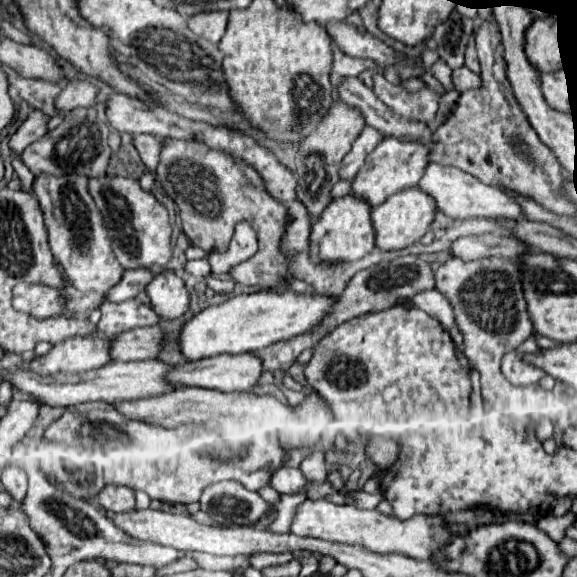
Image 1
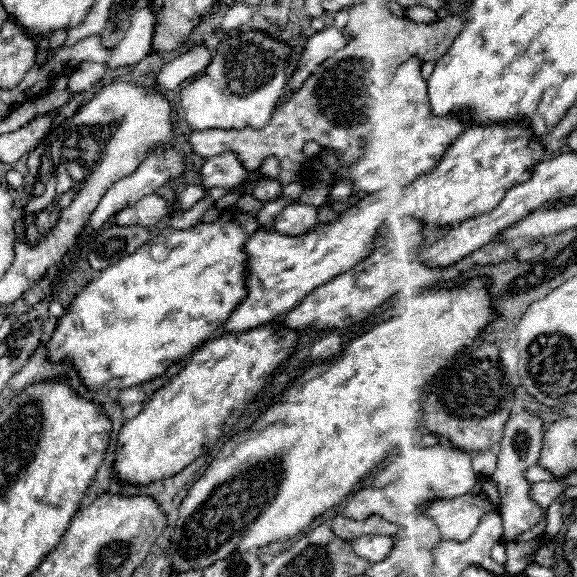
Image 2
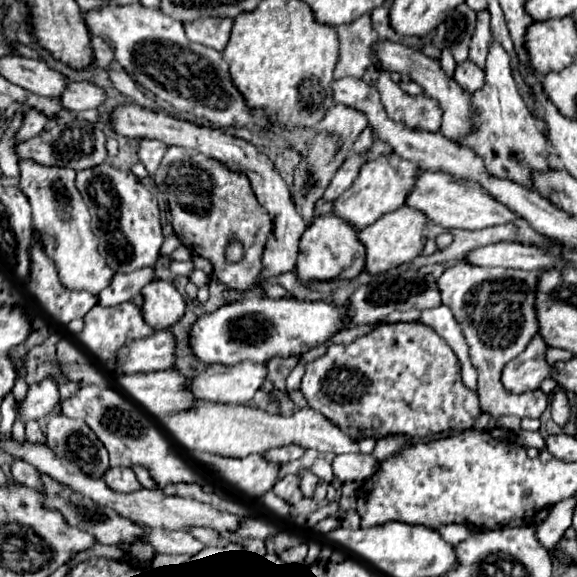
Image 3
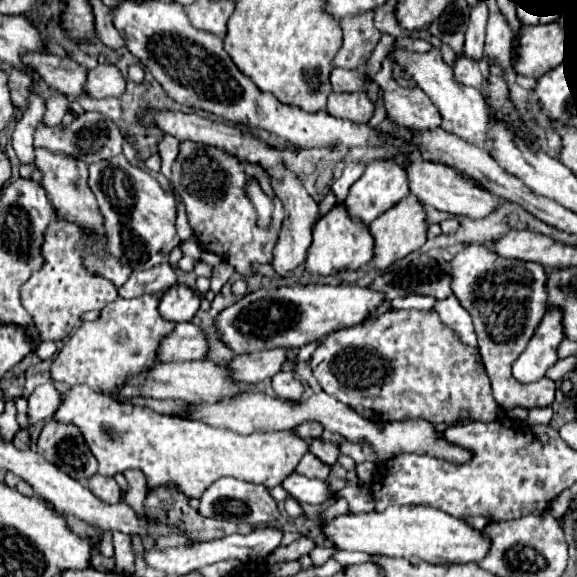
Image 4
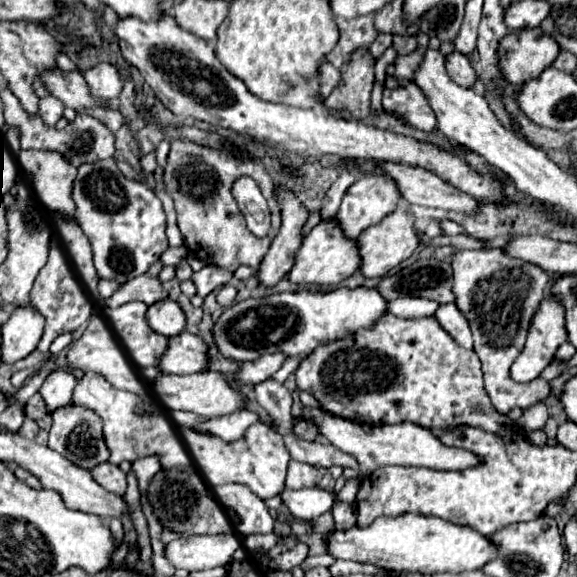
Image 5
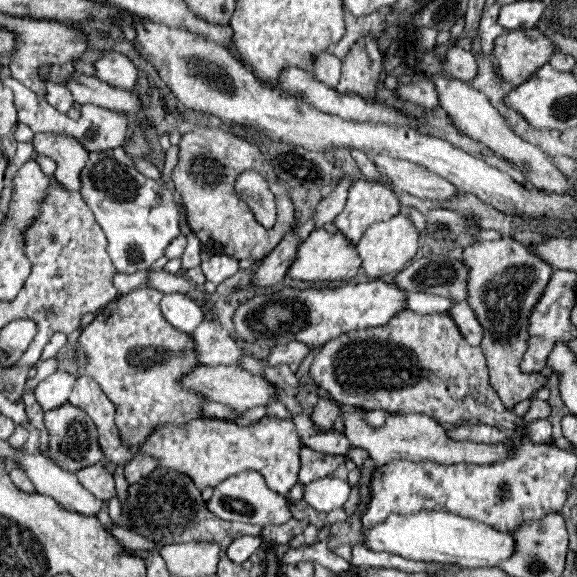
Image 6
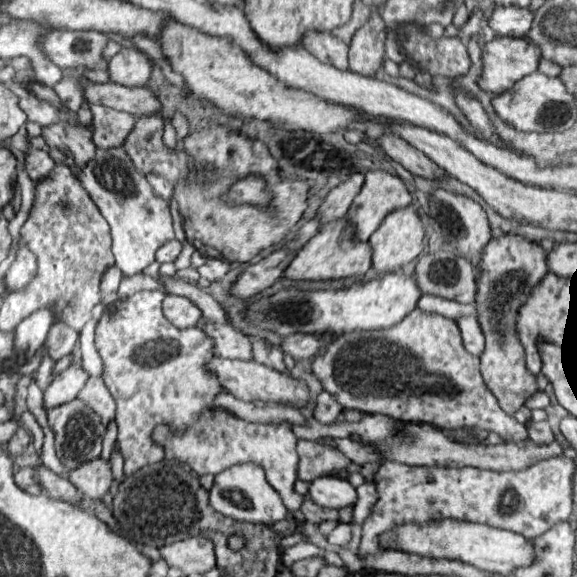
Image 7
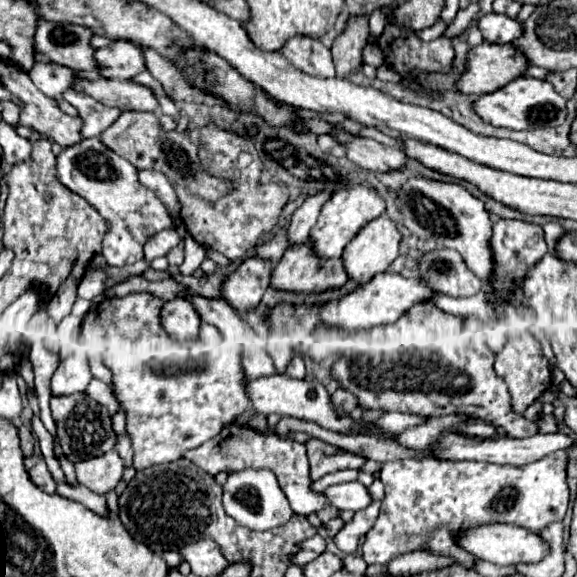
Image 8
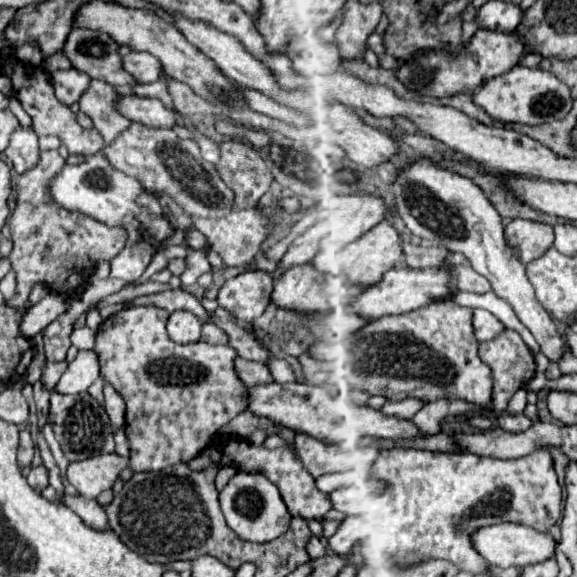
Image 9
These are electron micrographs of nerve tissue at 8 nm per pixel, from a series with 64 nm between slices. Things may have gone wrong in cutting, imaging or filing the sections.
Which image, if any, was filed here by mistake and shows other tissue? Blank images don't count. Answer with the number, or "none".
2

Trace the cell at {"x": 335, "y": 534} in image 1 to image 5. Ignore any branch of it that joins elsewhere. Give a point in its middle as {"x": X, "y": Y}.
{"x": 403, "y": 543}

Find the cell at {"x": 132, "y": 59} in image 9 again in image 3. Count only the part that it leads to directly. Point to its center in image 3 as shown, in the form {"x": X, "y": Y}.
{"x": 79, "y": 96}

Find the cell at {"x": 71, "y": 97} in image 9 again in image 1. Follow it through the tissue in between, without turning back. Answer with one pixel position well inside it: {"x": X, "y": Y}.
{"x": 35, "y": 128}

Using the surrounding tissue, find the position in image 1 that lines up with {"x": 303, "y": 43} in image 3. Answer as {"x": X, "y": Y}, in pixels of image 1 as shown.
{"x": 297, "y": 36}

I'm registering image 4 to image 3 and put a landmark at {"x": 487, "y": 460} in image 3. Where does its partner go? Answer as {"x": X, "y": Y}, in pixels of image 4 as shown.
{"x": 499, "y": 449}

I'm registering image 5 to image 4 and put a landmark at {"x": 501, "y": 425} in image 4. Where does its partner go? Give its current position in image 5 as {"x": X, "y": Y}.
{"x": 495, "y": 429}

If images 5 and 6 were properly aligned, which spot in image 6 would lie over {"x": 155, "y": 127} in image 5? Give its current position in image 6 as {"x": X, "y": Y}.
{"x": 165, "y": 120}

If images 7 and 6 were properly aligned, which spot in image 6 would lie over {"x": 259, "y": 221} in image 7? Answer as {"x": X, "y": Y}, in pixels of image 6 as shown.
{"x": 258, "y": 218}

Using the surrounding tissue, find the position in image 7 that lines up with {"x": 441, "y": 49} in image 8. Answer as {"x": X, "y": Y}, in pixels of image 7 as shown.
{"x": 452, "y": 43}

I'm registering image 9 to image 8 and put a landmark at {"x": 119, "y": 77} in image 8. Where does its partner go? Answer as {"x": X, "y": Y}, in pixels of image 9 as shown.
{"x": 132, "y": 88}

